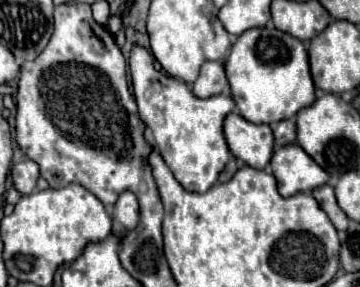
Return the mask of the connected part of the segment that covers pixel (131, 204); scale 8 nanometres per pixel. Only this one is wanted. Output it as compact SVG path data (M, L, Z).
M123 191L115 203L115 213L113 219L119 221L125 229L135 229L139 223L139 203L137 197L131 191Z

